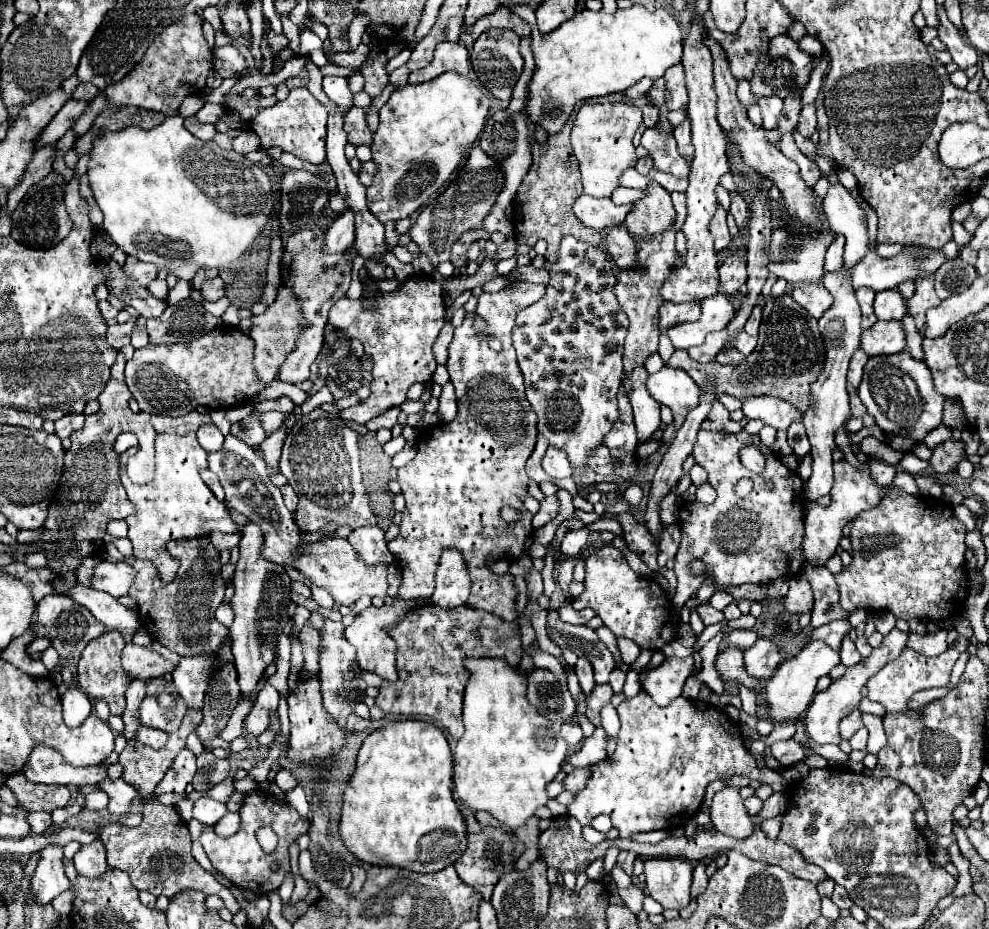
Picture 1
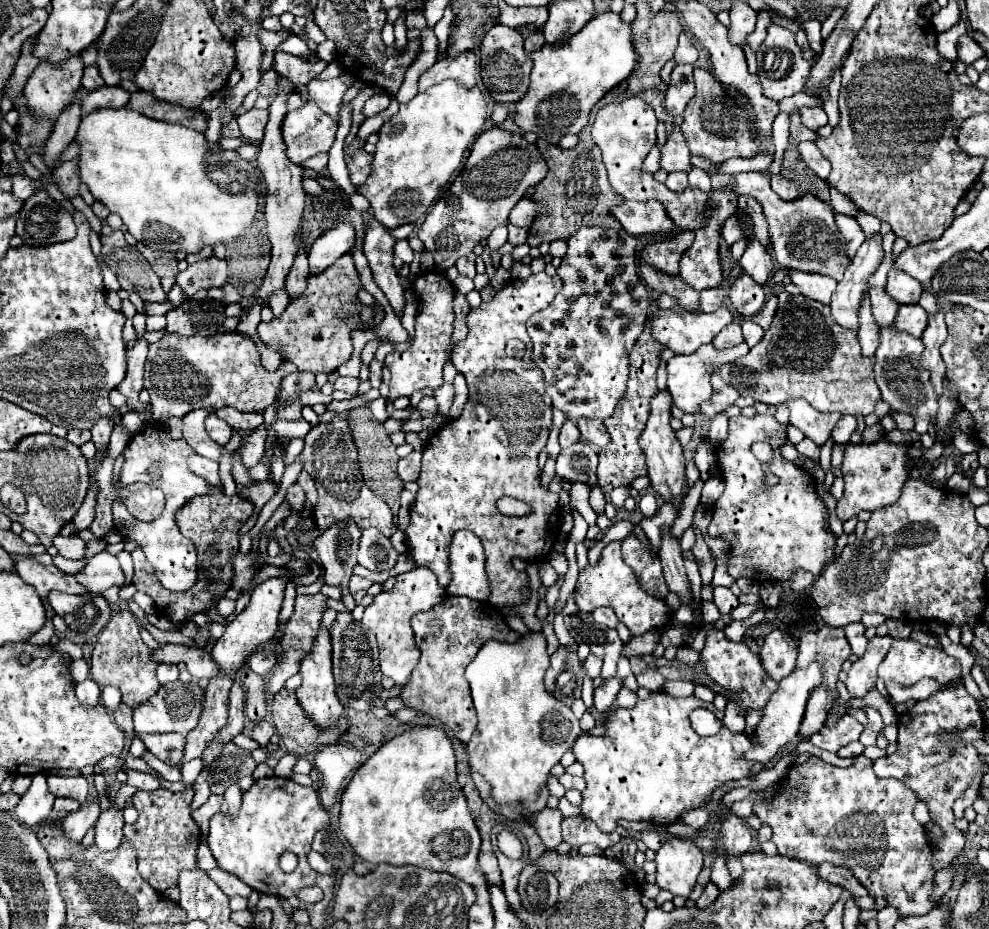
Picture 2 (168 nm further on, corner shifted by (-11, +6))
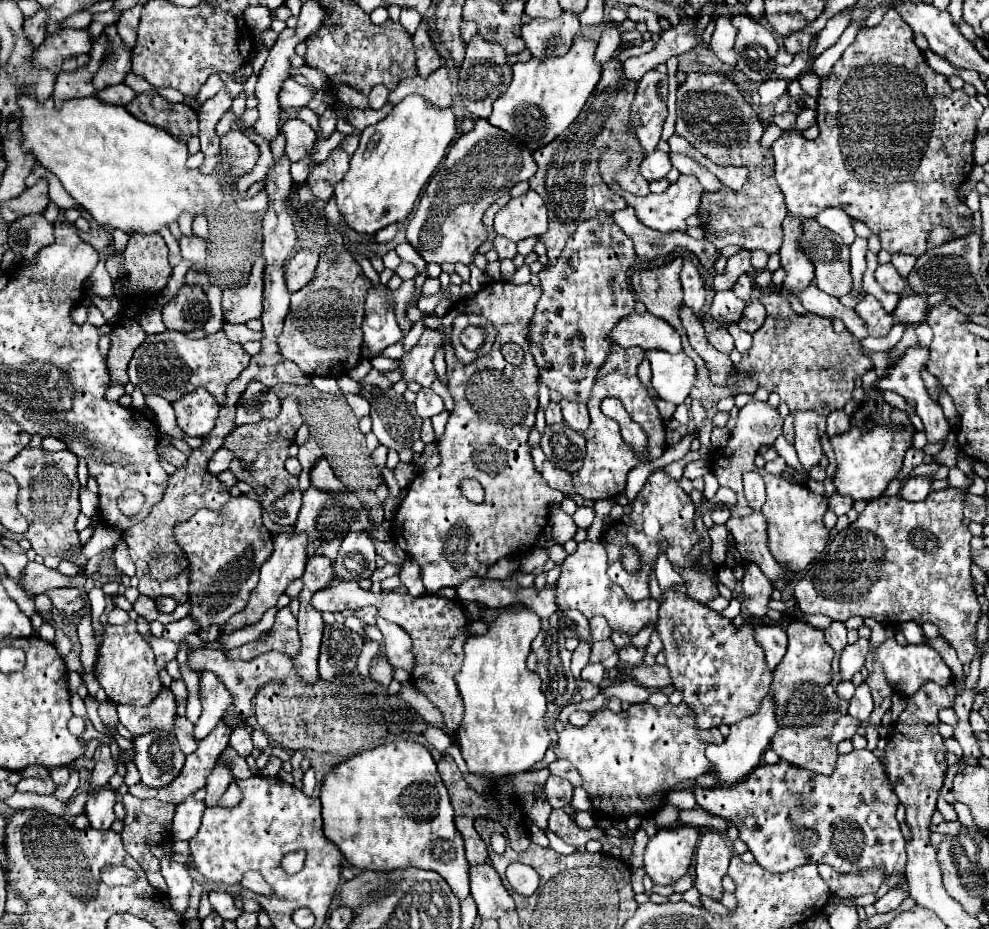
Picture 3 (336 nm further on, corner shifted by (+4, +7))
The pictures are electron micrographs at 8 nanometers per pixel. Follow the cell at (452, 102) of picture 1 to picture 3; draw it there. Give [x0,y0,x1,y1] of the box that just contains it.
[335,96,457,234]

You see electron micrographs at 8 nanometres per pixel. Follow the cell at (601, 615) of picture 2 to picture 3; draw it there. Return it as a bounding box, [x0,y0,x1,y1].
[589,616,611,642]

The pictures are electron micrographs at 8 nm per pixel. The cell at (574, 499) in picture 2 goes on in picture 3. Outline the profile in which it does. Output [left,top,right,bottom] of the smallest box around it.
[549,510,577,546]

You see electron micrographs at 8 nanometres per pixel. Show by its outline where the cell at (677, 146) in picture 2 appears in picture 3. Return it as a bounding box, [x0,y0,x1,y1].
[641,150,671,180]

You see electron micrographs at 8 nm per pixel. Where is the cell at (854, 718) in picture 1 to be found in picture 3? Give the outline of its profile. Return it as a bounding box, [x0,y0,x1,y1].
[831,714,861,744]

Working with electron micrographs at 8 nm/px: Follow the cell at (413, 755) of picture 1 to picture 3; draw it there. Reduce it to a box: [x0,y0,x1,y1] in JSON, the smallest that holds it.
[321,740,469,900]

